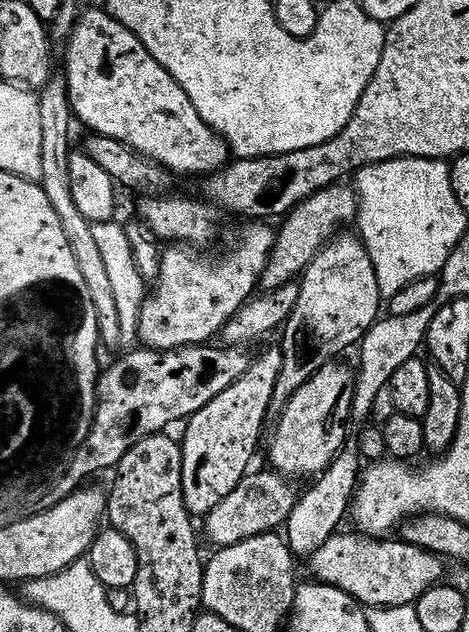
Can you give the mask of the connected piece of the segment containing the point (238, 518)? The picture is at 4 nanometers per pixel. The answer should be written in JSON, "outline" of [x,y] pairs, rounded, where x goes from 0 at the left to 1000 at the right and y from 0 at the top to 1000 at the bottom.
{"outline":[[[586,745],[569,747],[546,748],[539,755],[537,750],[522,753],[507,771],[499,771],[499,777],[490,777],[490,783],[482,783],[482,790],[473,790],[473,796],[443,812],[439,829],[454,864],[516,859],[535,850],[595,839],[608,829],[623,805],[635,799],[635,785],[623,775],[625,763],[612,753]]]}

